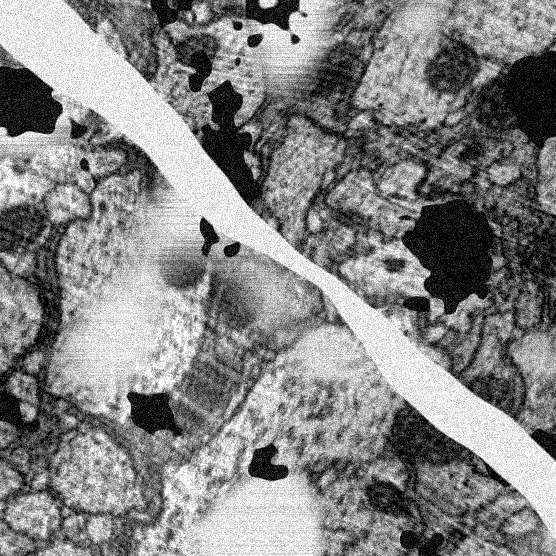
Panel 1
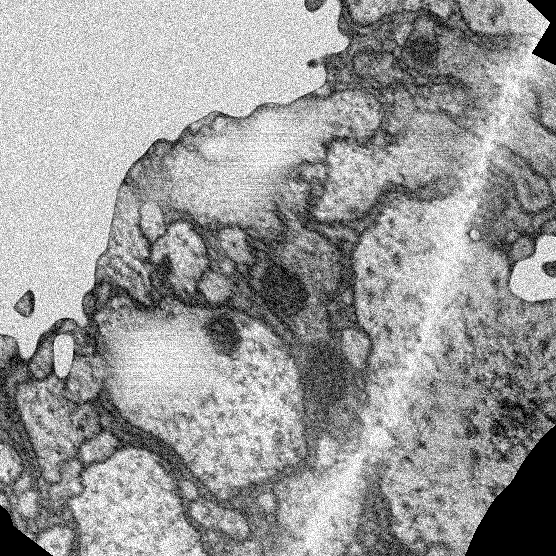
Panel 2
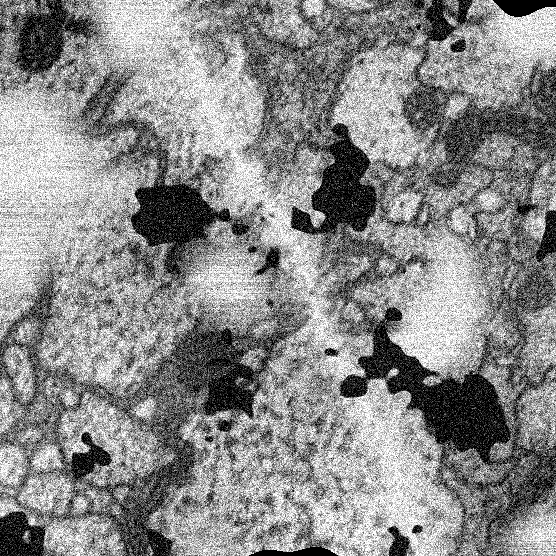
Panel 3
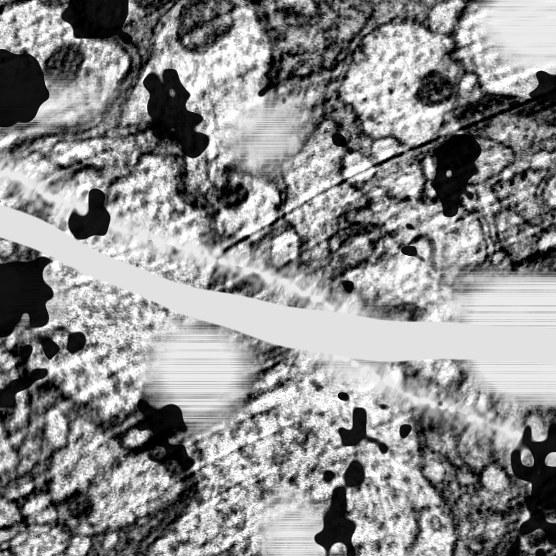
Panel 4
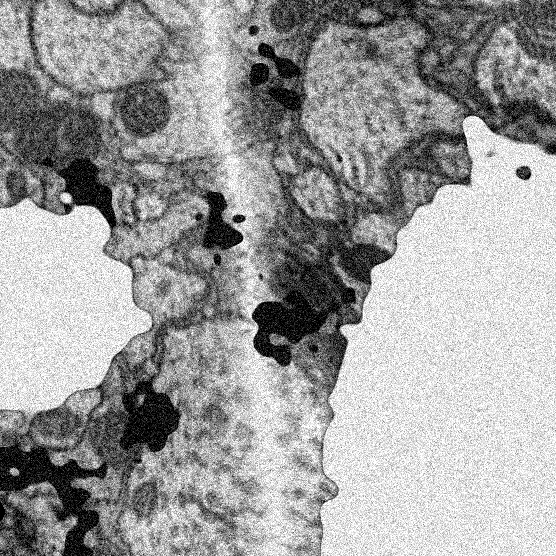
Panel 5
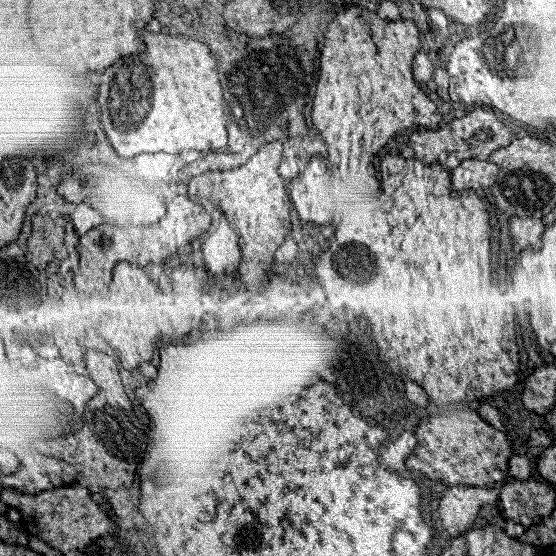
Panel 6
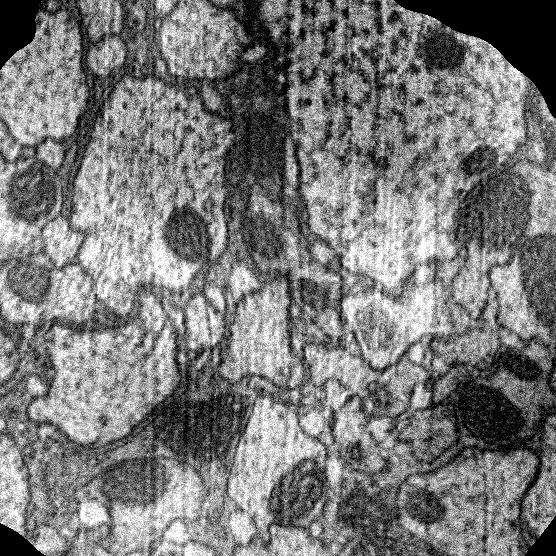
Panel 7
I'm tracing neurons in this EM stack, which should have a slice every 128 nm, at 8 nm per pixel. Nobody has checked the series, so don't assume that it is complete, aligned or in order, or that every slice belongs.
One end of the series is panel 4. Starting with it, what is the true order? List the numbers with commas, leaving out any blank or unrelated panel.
4, 2, 3, 1, 5, 6, 7

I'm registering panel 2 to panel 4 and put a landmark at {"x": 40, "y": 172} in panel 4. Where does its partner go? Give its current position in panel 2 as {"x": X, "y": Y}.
{"x": 44, "y": 393}

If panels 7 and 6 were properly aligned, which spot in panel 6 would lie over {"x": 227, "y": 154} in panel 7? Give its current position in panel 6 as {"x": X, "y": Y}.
{"x": 380, "y": 347}

